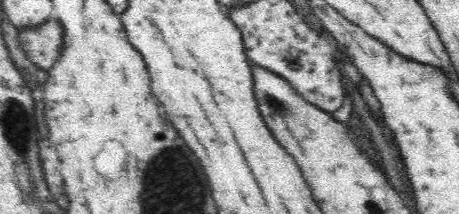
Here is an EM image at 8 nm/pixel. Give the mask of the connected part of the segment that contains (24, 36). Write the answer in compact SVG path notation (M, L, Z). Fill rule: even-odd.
M47 20L43 26L31 26L17 32L21 38L19 44L27 58L43 70L48 70L59 58L63 35L62 24L55 20Z

